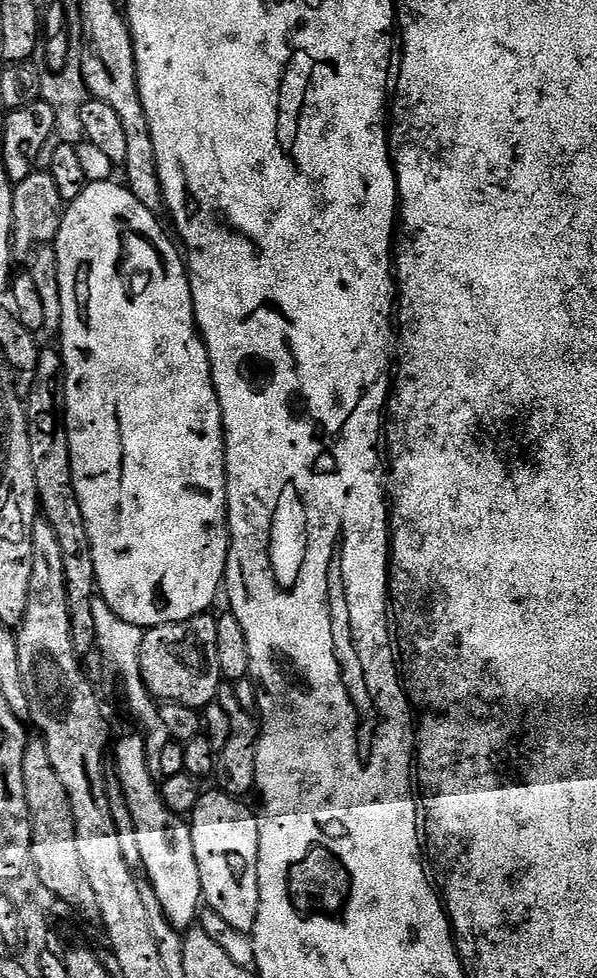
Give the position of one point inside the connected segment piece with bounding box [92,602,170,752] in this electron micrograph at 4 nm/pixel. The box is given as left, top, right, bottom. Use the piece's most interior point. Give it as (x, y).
(122, 642)

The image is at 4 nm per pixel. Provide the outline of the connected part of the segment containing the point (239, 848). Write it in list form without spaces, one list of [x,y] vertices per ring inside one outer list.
[[[219,790],[211,791],[205,791],[201,795],[199,802],[190,813],[192,845],[194,846],[194,858],[198,862],[202,900],[211,912],[220,915],[226,922],[230,922],[230,926],[234,926],[234,930],[251,933],[260,909],[256,812],[253,809],[248,809],[244,802],[235,796],[227,796],[226,793]]]

